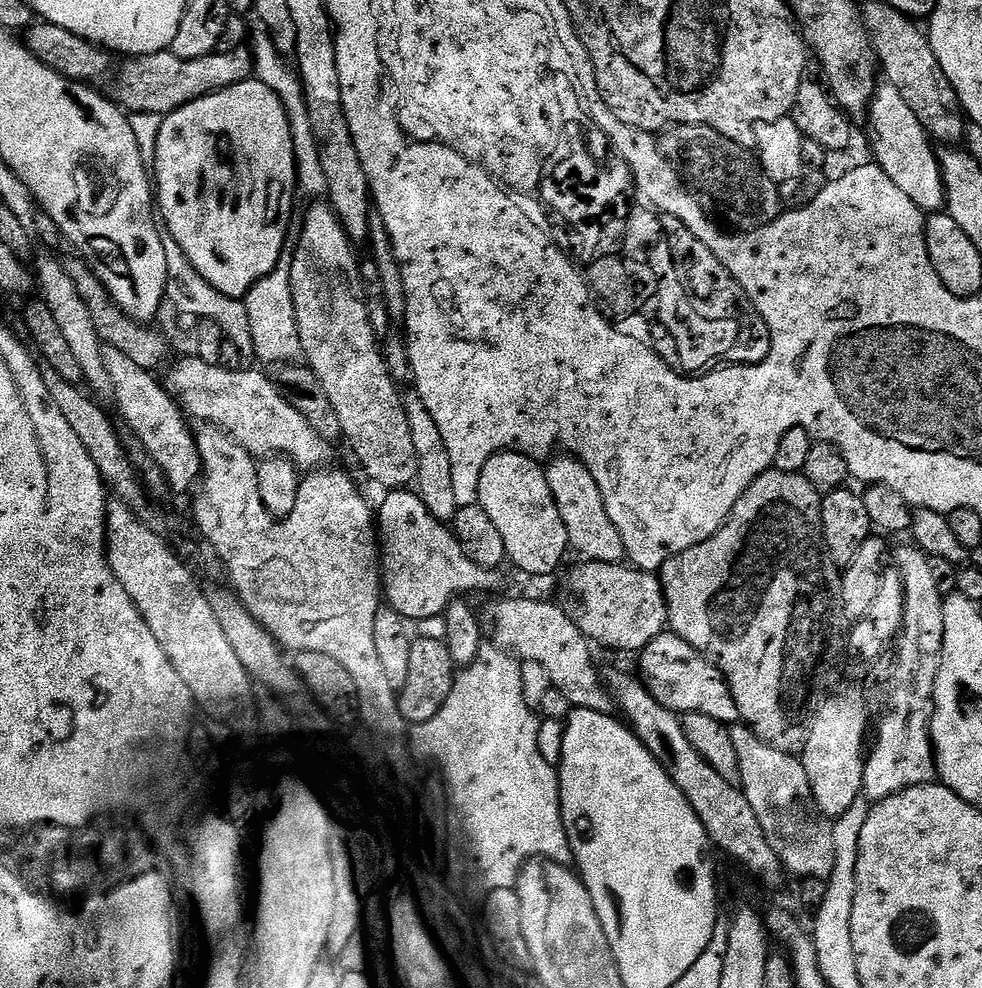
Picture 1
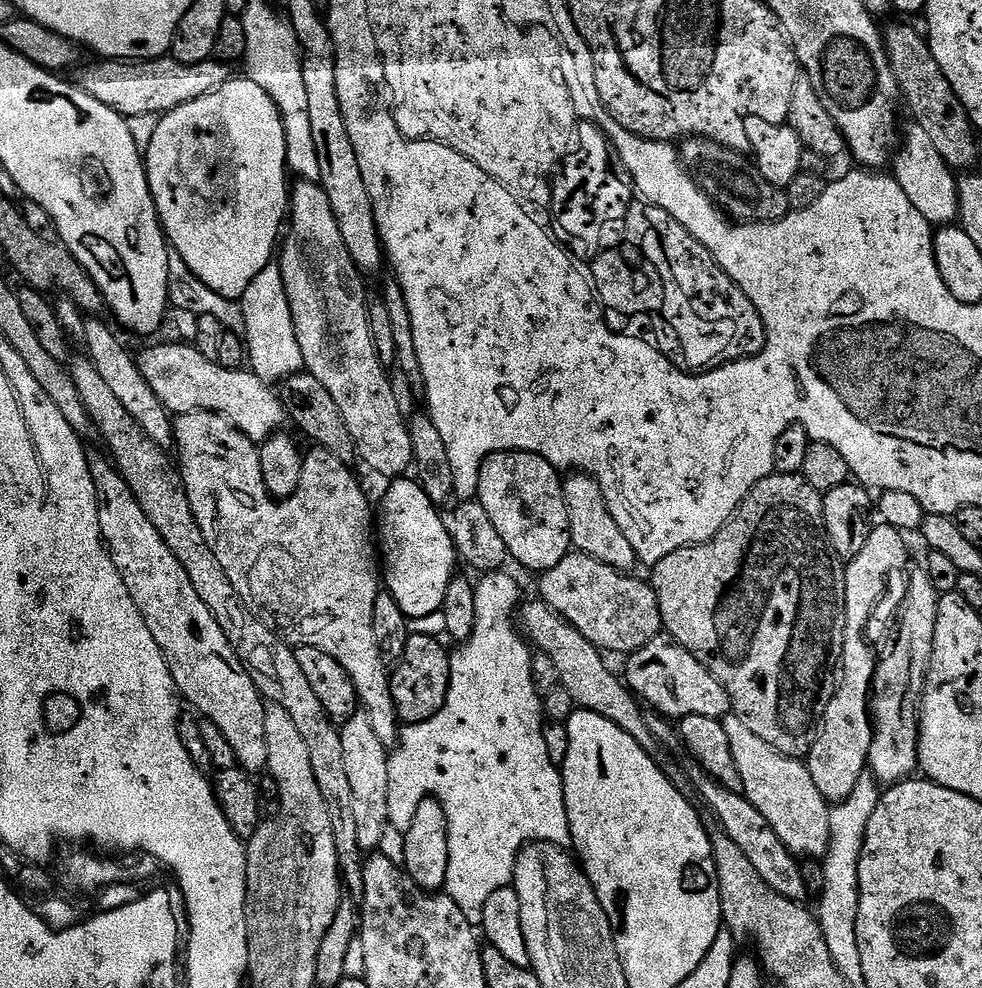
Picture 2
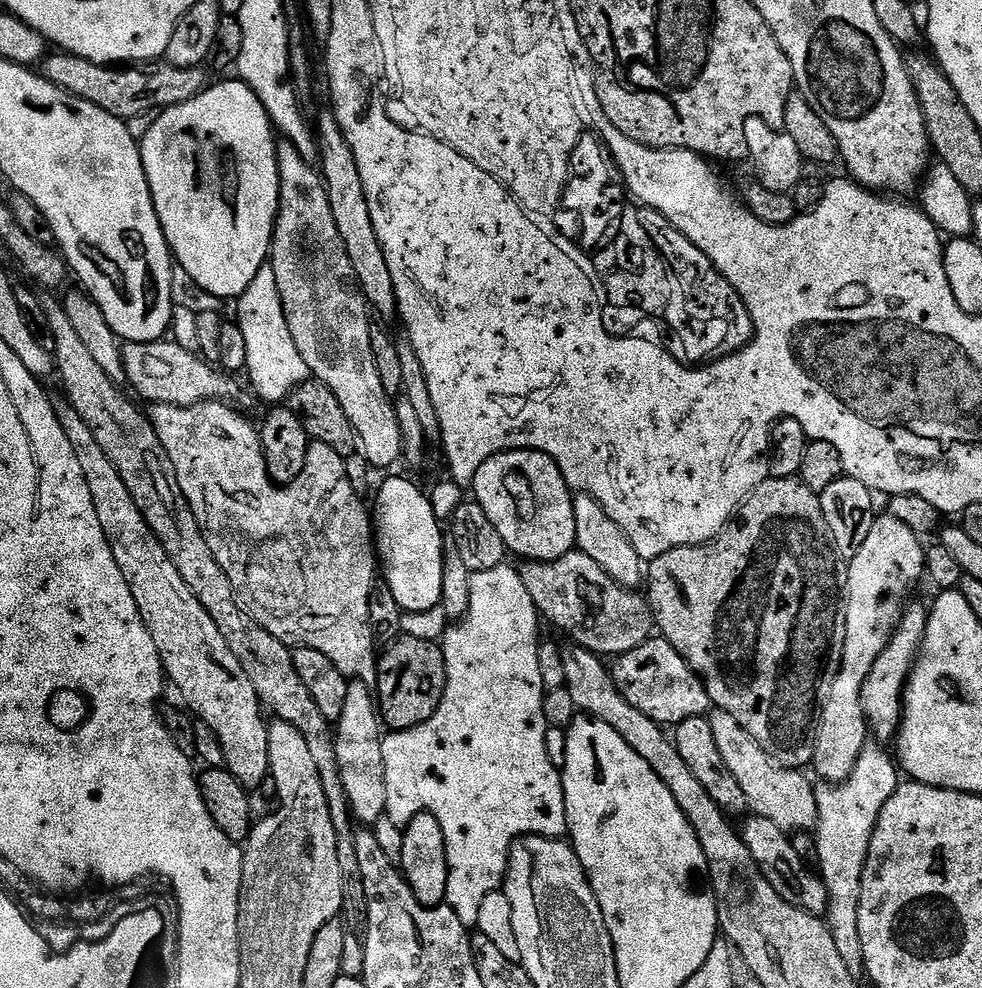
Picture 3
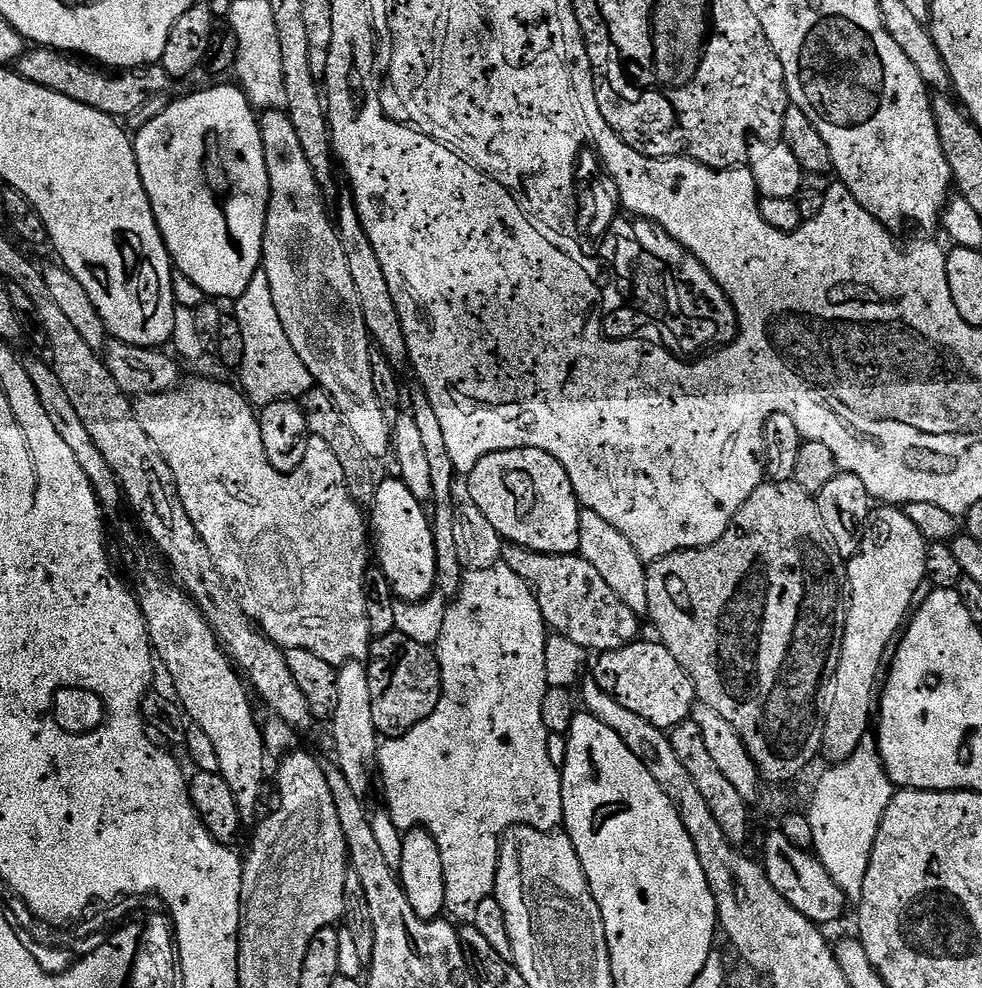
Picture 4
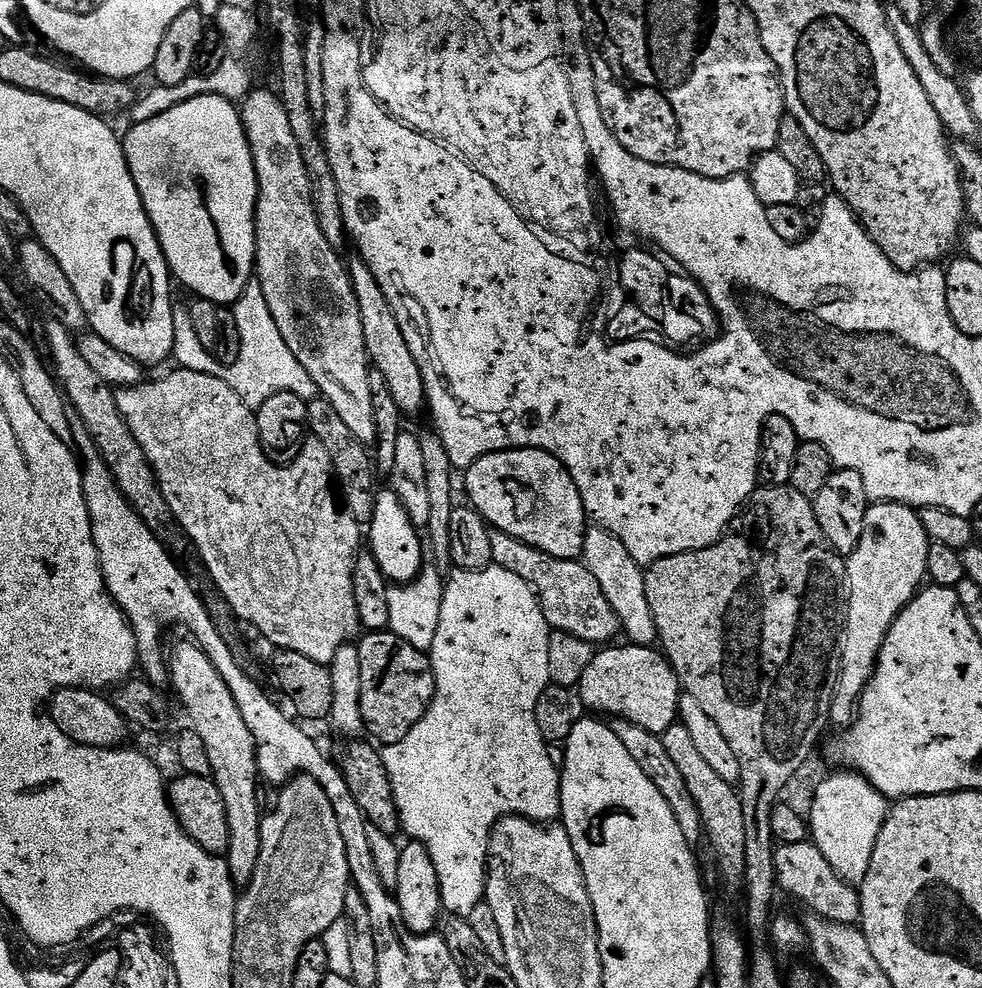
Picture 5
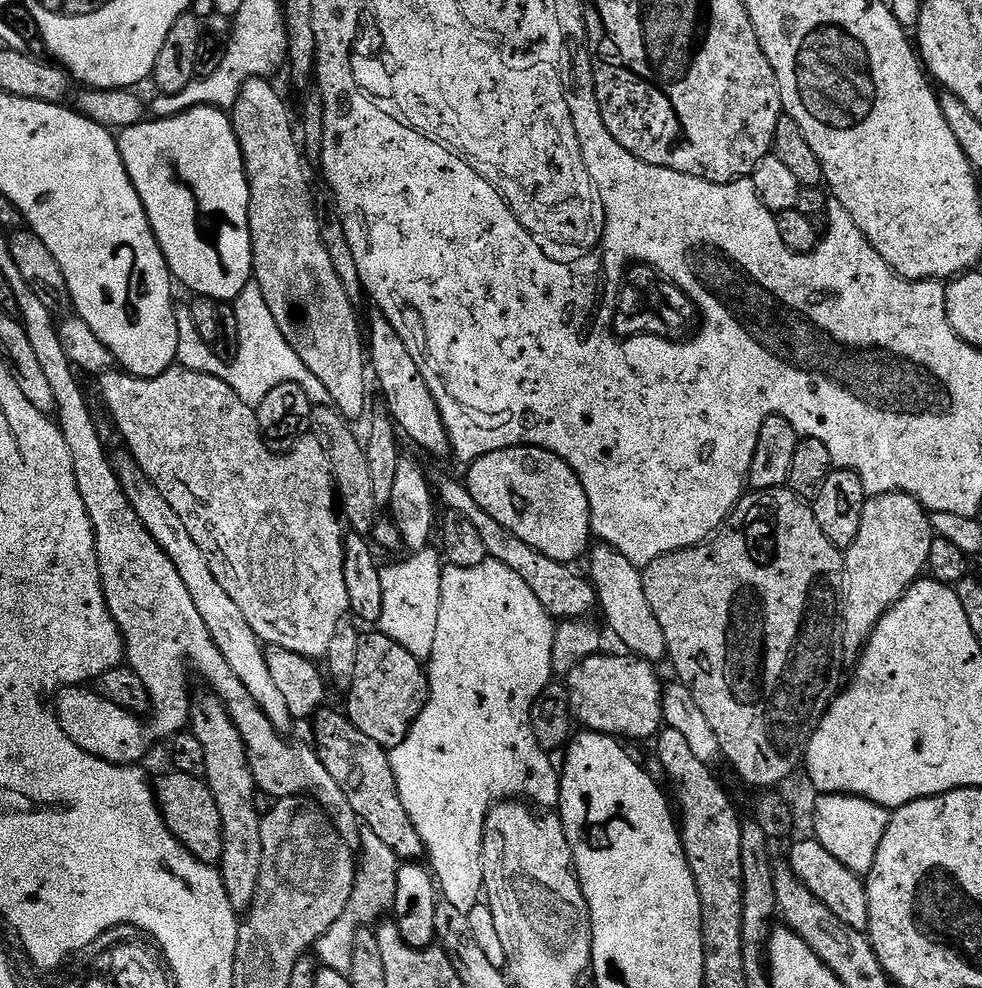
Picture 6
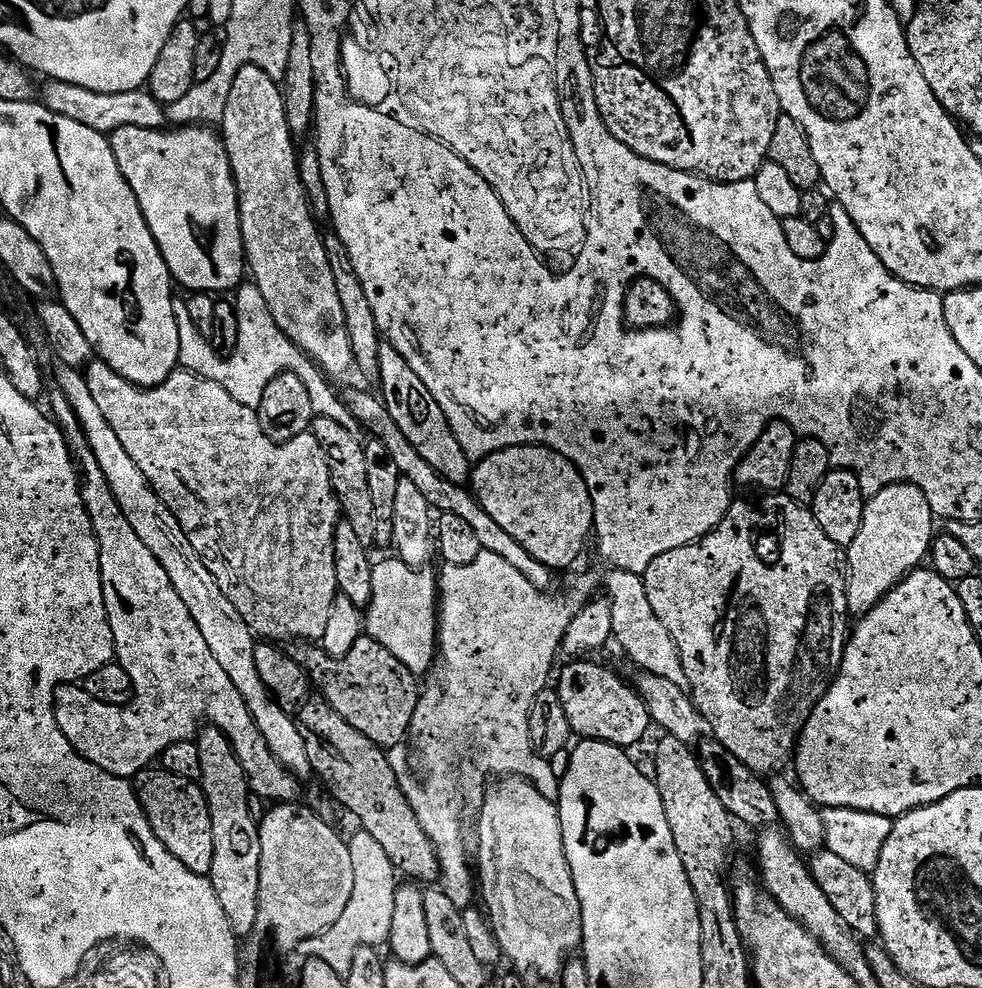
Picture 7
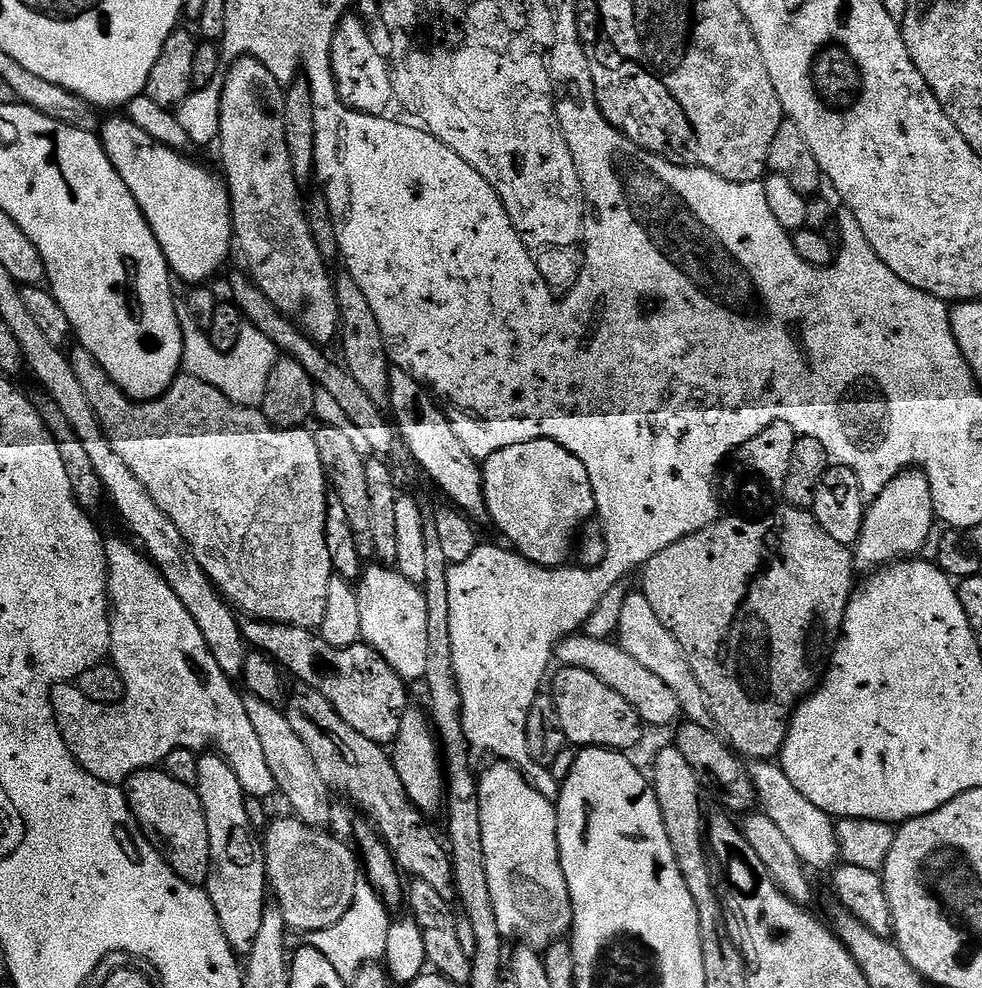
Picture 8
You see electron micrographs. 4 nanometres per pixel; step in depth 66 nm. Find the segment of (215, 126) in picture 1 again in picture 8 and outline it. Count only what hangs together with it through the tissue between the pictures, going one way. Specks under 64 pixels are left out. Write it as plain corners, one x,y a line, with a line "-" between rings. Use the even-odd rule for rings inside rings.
120,120
103,121
102,127
99,129
98,135
101,142
104,143
105,148
108,149
108,157
114,166
114,170
118,170
118,174
122,178
122,182
126,182
126,186
130,186
130,194
134,194
134,198
138,202
138,206
142,210
142,214
146,218
146,222
150,226
150,230
154,234
154,238
158,242
158,246
162,250
162,254
166,258
168,267
177,281
185,280
185,285
200,286
223,266
228,260
228,255
234,252
234,237
232,234
232,198
228,195
228,189
225,181
218,178
208,168
203,168
200,164
195,164
190,157
184,156
188,154
181,154
177,149
167,148
162,142
158,142
154,138
150,138
150,134
146,134
146,130
138,130
138,126
134,122
123,124

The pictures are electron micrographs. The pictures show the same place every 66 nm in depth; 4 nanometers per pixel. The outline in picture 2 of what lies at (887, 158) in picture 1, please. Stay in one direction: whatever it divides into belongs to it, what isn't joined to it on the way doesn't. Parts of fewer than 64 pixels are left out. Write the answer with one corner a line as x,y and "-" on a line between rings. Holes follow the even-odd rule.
915,122
909,123
908,133
904,136
904,145
899,145
894,156
894,164
895,160
894,175
898,186
906,190
906,198
914,202
918,214
922,214
922,218
926,218
926,222
930,225
951,225
960,214
958,176
948,165
946,158
938,154
938,149
934,146
934,138
926,135
926,130
922,130
922,126
918,126

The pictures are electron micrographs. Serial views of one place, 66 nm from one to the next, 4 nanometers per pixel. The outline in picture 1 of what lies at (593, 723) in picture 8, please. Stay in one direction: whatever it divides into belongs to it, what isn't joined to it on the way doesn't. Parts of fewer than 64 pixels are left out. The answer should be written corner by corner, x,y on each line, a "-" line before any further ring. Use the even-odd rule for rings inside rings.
665,630
658,638
654,638
639,653
640,669
638,675
644,684
672,712
683,714
697,712
710,714
718,722
729,726
741,723
738,702
728,685
728,679
715,668
690,642
686,642
671,630

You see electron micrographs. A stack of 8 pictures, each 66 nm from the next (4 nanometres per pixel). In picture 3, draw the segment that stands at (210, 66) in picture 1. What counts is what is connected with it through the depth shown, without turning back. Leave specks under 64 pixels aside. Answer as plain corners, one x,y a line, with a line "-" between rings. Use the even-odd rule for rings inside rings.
63,50
53,51
42,61
42,74
54,86
94,102
106,114
114,114
125,122
146,111
167,109
193,99
205,87
202,73
200,68
179,68
167,62
144,62
139,66
95,64

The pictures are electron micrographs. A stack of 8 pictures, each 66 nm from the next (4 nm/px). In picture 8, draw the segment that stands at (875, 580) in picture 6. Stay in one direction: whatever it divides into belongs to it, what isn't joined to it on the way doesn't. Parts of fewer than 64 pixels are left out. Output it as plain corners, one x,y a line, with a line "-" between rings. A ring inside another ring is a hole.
919,470
899,472
867,505
860,539
854,545
854,564
857,569
875,570
897,560
906,560
923,553
924,543
937,523
930,482

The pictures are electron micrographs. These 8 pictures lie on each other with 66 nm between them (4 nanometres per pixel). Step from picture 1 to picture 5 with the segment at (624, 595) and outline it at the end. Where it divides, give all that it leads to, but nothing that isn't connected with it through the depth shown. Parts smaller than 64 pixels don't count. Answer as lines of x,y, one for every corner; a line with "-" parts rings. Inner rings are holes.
495,530
490,531
490,554
495,567
510,570
510,574
518,574
518,578
525,580
536,591
536,596
540,599
542,606
542,614
546,614
546,622
553,630
565,632
574,638
582,638
594,646
607,645
609,642
615,641
612,640
615,636
621,635
620,619
618,614
614,614
614,606
610,606
610,602
606,602
606,594
602,594
602,586
598,586
598,578
594,578
594,574
590,574
588,567
580,560
554,558
534,546
526,546
526,542
514,538
510,534

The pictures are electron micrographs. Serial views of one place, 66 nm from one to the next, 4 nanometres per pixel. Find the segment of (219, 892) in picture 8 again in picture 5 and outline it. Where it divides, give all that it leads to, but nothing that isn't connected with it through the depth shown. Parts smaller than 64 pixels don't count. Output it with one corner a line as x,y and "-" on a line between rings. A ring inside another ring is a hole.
185,638
176,644
166,656
170,688
176,691
184,712
188,715
191,731
202,738
206,746
206,755
210,757
211,779
216,781
218,794
222,794
222,802
226,806
226,826
230,826
230,842
226,859
232,875
232,882
243,886
250,882
254,874
254,866
258,864
260,853
260,822
262,815
258,808
255,788
261,783
258,762
256,761
256,743
254,734
242,719
238,711
238,702
234,702
234,694
230,694
230,686
222,682
222,674
210,662
200,645

